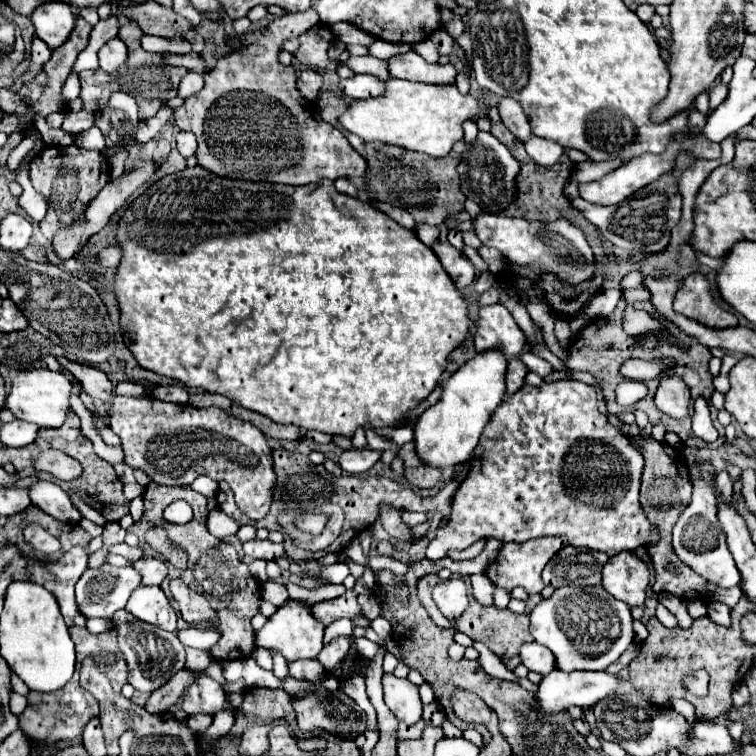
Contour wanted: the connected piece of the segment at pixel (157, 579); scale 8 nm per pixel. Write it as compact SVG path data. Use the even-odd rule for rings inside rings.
M141 558L133 567L142 575L142 585L160 586L168 574L167 565L157 558Z

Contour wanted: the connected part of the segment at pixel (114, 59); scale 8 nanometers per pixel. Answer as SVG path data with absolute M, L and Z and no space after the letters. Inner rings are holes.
M110 39L108 43L104 43L98 51L98 59L100 59L100 69L104 69L106 73L114 73L120 65L126 63L126 45L122 39Z

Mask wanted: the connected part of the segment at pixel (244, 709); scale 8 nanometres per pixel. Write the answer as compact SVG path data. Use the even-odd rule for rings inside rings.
M252 687L244 695L244 703L238 707L234 733L242 735L246 727L266 725L276 719L286 719L292 727L296 725L294 709L290 703L290 695L282 689L262 689Z

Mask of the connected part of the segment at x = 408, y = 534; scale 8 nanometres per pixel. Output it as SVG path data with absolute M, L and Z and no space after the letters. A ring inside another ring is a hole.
M382 505L380 507L380 523L388 531L388 535L398 537L400 541L408 543L408 541L412 541L412 529L402 523L400 515L402 515L402 511L394 509L392 505Z

